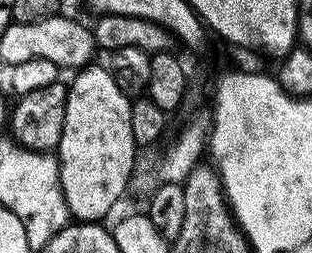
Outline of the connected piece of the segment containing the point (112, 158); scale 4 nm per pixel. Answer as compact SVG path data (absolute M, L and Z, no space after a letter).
M91 63L73 74L74 82L69 82L66 94L68 103L64 111L64 131L56 150L58 158L58 179L62 185L62 195L70 209L71 218L82 223L98 223L110 213L110 208L126 193L126 184L134 173L134 152L132 139L131 98L116 87L112 75L101 63Z

